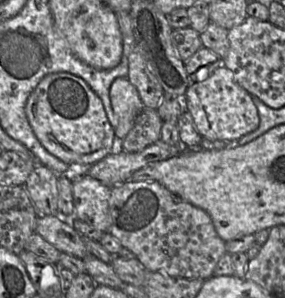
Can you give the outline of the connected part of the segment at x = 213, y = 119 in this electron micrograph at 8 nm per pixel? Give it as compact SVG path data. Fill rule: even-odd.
M224 65L204 81L190 83L185 93L185 110L191 113L199 134L209 140L236 143L260 124L253 96L235 81L233 72Z

